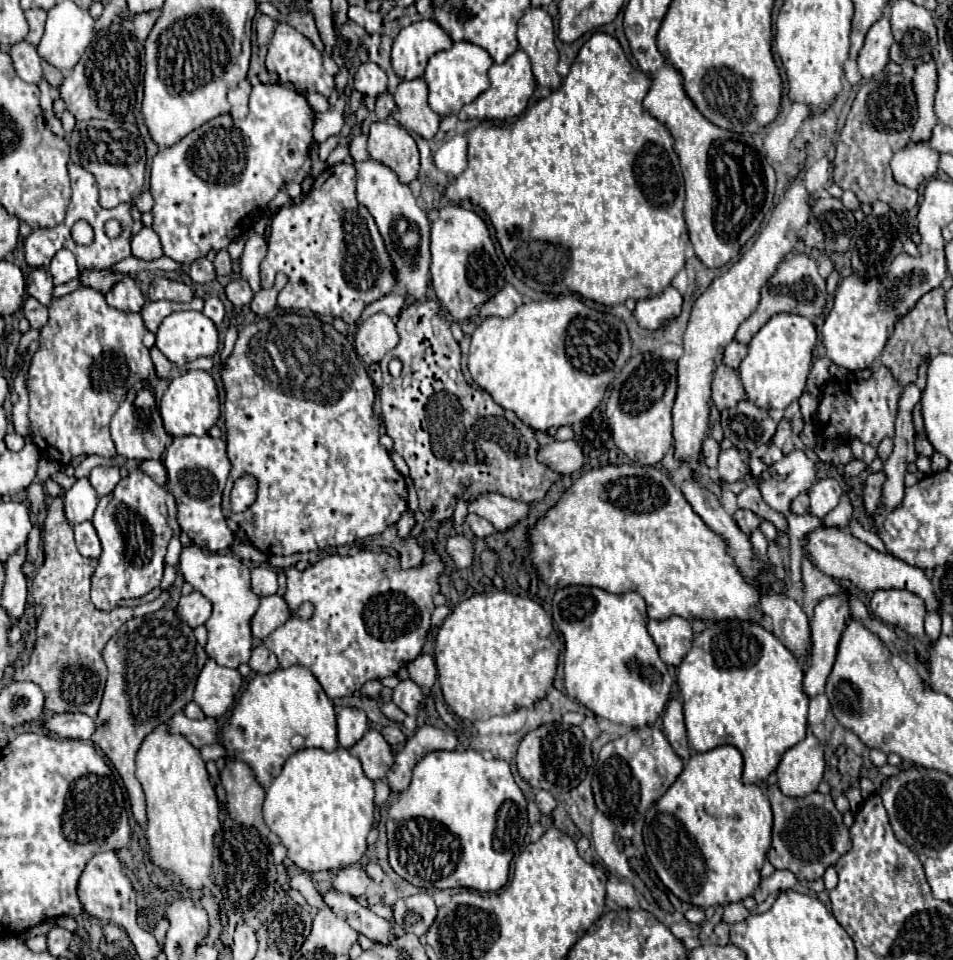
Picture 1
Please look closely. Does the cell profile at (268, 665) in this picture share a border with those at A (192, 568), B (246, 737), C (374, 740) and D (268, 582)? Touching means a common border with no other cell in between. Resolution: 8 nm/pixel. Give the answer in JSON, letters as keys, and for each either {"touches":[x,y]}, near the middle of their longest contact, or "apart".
{"A":{"touches":[250,654]},"B":{"touches":[267,672]},"C":"apart","D":"apart"}

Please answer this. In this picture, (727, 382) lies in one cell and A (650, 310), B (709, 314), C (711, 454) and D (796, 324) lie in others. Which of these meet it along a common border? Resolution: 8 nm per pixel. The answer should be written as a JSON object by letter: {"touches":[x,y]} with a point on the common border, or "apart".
{"A":"apart","B":{"touches":[711,385]},"C":"apart","D":{"touches":[741,383]}}

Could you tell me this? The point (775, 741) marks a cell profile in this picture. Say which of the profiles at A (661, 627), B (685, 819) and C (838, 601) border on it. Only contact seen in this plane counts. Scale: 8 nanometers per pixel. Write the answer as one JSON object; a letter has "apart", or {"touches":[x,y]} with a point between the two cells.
{"A":{"touches":[686,652]},"B":{"touches":[741,756]},"C":{"touches":[803,687]}}

